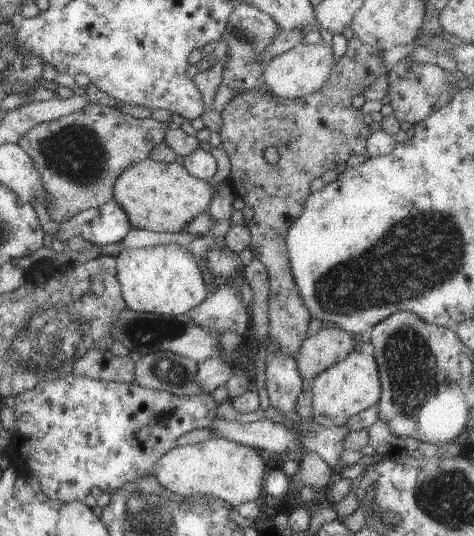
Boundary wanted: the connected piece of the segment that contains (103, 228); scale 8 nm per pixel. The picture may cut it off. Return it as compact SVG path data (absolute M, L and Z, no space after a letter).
M31 200L33 210L37 214L39 224L41 224L41 230L44 234L51 234L52 239L57 241L63 241L69 236L77 236L83 240L89 242L91 245L102 246L120 242L123 236L129 232L132 228L125 216L125 212L115 204L115 202L105 202L97 208L89 208L88 210L75 214L73 218L69 218L67 222L51 222L47 214L45 205L41 204L39 200Z

